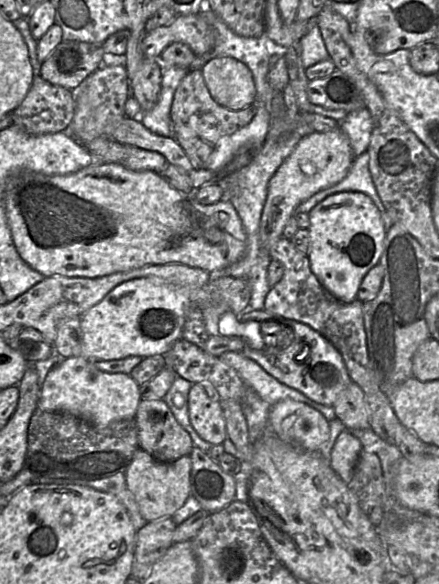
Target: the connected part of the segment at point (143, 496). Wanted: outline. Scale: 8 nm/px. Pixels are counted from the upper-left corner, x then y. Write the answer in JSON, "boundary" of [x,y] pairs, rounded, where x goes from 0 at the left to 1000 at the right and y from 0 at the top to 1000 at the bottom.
{"boundary":[[[321,767],[308,772],[285,808],[287,829],[328,889],[344,894],[392,885],[419,865],[435,848],[435,801],[437,791],[431,781],[417,781],[396,791],[371,793]]]}

